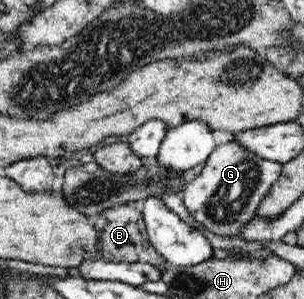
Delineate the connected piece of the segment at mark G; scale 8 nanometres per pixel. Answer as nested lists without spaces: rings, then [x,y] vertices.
[[[231,140],[213,150],[213,153],[207,158],[201,174],[191,182],[185,183],[180,195],[189,215],[197,223],[203,225],[207,231],[221,238],[235,238],[239,236],[240,229],[245,224],[252,222],[252,219],[256,216],[261,200],[267,195],[269,188],[277,181],[282,167],[283,164],[261,159],[255,156],[253,152],[247,152],[237,142]]]

